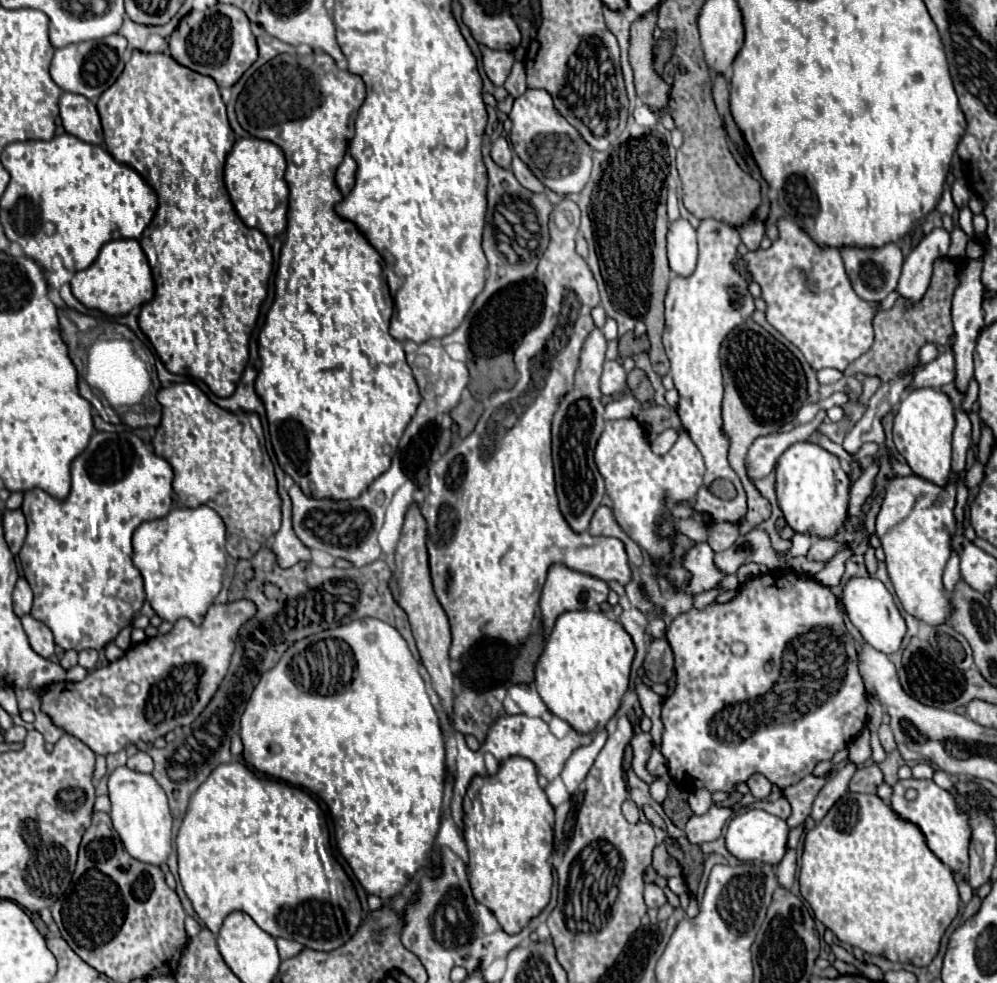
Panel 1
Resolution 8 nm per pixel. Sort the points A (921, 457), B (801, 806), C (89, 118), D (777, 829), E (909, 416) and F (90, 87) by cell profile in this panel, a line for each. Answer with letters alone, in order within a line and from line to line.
A E
B
C
D
F

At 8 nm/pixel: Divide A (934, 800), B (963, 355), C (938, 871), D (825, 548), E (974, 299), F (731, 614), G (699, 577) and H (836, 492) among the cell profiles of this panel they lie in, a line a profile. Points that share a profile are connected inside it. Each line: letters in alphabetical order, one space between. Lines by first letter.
A
B E
C
D
F
G
H

